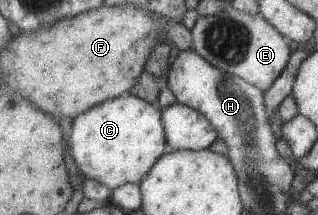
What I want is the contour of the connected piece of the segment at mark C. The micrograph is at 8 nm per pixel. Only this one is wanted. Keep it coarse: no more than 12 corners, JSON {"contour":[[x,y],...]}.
{"contour":[[129,93],[76,117],[86,178],[139,185],[166,142],[162,110]]}

